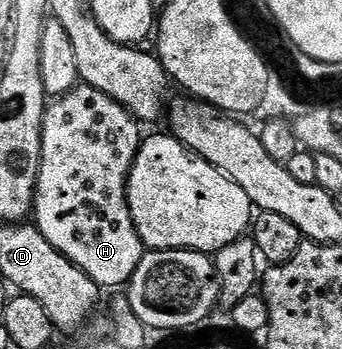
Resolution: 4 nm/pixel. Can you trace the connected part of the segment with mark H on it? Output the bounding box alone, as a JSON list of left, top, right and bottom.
[33,84,144,288]

